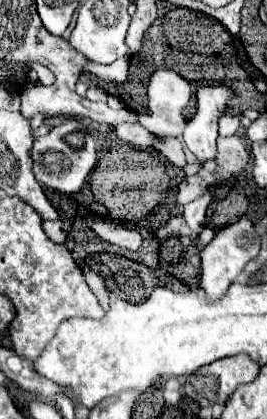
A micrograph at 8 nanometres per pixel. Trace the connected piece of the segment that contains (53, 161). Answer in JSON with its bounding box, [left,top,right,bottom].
[31,119,97,193]

